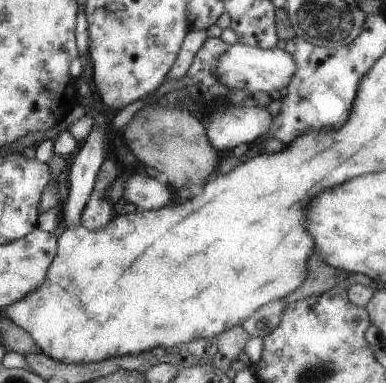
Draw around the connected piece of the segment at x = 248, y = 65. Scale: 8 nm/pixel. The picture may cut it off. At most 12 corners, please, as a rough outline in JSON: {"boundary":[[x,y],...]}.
{"boundary":[[236,43],[216,63],[219,82],[254,95],[290,84],[285,49]]}

